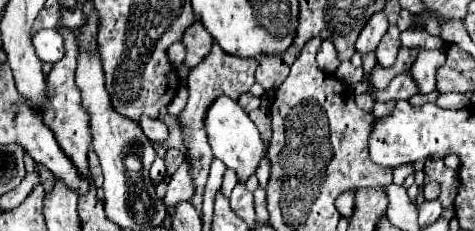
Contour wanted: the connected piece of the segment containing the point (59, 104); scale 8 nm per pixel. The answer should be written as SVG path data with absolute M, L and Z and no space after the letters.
M57 27L57 29L65 39L65 57L61 61L57 61L51 69L51 73L47 75L47 91L51 91L51 103L47 103L47 111L43 113L43 123L53 131L59 147L71 159L71 163L75 163L75 167L79 167L79 175L87 175L87 179L91 179L91 171L89 171L89 163L87 163L87 153L91 147L89 115L81 107L81 95L75 85L77 45L75 45L75 37L71 35L71 31L65 31L63 27Z

